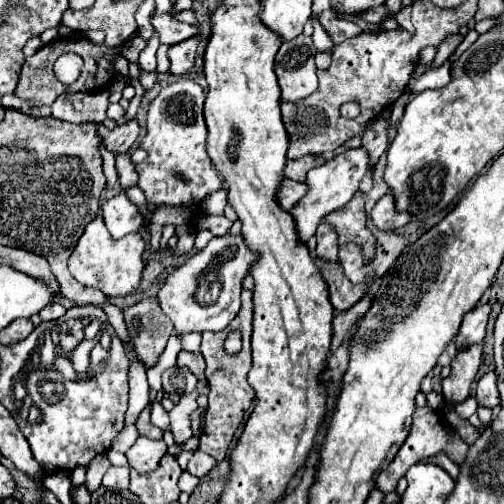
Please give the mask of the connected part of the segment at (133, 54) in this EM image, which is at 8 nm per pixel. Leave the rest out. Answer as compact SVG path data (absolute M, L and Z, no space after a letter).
M134 38L122 47L121 54L130 62L135 62L139 70L141 70L141 68L139 67L138 58L140 52L145 48L145 46L146 42L141 38Z

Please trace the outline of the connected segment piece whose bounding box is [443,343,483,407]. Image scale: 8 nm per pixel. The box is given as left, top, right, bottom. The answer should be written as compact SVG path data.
M483 343L459 349L451 361L451 375L443 379L443 397L447 405L457 405L469 397L469 387L479 371L483 357Z

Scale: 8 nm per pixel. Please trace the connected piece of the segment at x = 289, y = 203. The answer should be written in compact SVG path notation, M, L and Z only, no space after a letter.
M283 179L283 183L279 185L279 207L283 207L285 211L291 209L307 191L307 185L305 183L297 183L297 181L291 181L291 179Z

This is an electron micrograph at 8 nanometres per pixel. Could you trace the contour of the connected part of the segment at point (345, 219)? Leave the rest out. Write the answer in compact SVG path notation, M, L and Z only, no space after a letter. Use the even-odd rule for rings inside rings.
M361 191L353 195L353 199L345 207L333 211L325 219L337 229L339 245L357 243L363 251L365 263L369 263L375 257L377 239L365 225L365 195Z

